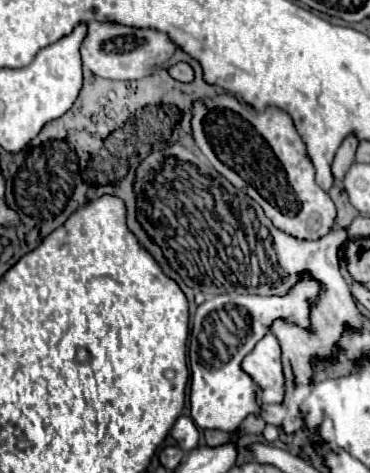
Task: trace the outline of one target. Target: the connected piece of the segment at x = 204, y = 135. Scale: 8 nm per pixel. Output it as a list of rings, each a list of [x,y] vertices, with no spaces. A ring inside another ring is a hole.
[[[232,94],[204,98],[194,104],[192,112],[196,146],[228,182],[262,206],[278,230],[298,240],[318,240],[332,230],[336,206],[314,182],[306,144],[286,112],[274,106],[258,112]]]

